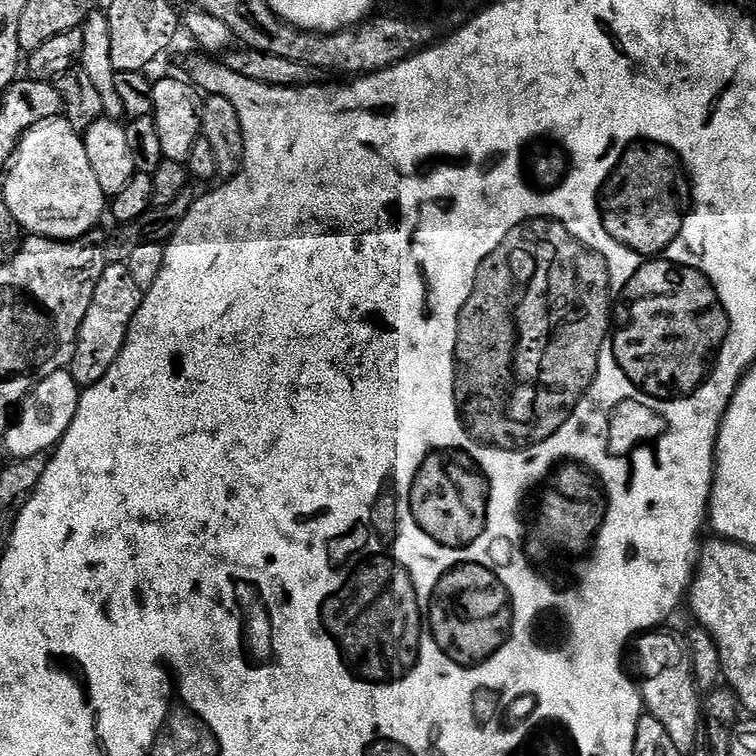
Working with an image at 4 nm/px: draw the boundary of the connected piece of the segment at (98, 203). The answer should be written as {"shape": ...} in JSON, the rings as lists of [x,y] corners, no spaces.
{"shape":[[[63,118],[35,124],[16,145],[3,176],[2,198],[12,219],[25,233],[44,236],[47,240],[76,240],[79,236],[87,236],[99,225],[96,223],[106,216],[106,197],[102,186],[98,186],[98,178],[94,178],[94,166],[90,166],[81,133],[74,131]]]}

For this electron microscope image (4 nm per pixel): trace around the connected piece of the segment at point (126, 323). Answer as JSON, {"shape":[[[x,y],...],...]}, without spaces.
{"shape":[[[105,263],[102,278],[98,278],[94,298],[90,301],[90,310],[86,310],[86,318],[82,318],[76,349],[72,355],[70,376],[77,385],[96,384],[105,374],[116,368],[116,359],[124,349],[132,320],[138,314],[142,301],[144,292],[134,283],[134,277],[130,274],[127,263]]]}

